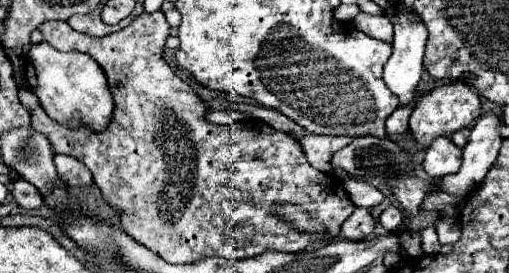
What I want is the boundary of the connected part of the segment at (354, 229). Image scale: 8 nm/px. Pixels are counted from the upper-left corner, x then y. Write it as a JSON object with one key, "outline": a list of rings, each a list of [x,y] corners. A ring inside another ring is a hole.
{"outline":[[[355,208],[355,212],[341,226],[341,236],[347,240],[363,240],[375,228],[375,220],[367,208]]]}

